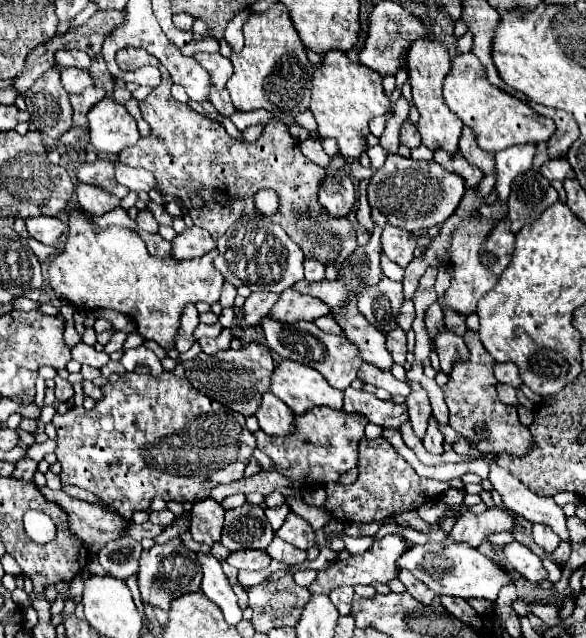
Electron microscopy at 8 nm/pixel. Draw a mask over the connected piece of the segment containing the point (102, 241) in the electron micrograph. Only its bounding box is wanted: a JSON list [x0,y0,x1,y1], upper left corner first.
[48,209,224,351]

